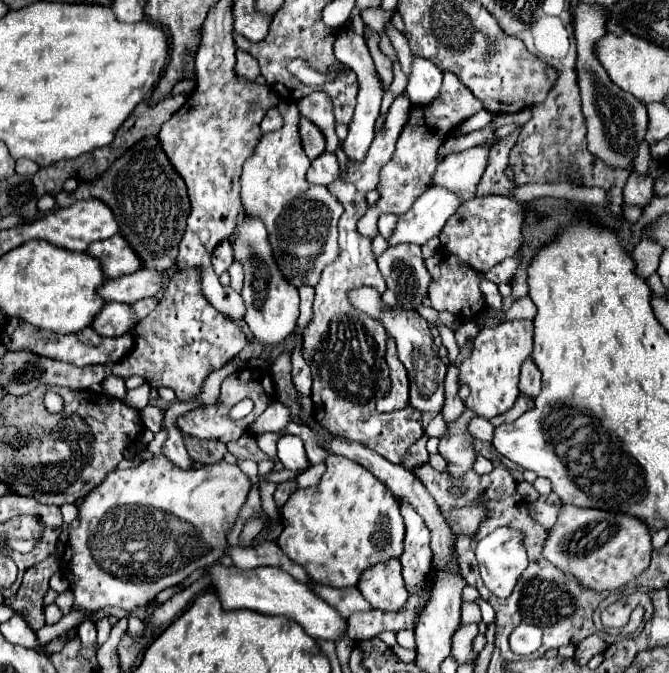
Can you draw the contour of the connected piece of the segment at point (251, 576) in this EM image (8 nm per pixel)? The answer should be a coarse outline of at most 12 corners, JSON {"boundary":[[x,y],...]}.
{"boundary":[[208,568],[224,610],[286,616],[316,640],[348,620],[280,568]]}

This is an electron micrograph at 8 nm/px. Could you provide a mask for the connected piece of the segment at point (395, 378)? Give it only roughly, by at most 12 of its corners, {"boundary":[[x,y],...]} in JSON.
{"boundary":[[388,338],[386,362],[392,386],[378,402],[380,412],[408,406],[408,376]]}

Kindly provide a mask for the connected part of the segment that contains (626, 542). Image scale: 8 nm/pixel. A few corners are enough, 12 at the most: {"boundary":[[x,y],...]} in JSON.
{"boundary":[[562,506],[542,556],[594,592],[636,580],[652,530]]}

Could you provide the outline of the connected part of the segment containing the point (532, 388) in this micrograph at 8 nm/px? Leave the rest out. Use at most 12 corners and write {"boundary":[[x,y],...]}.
{"boundary":[[526,358],[520,374],[520,392],[540,392],[540,370]]}

